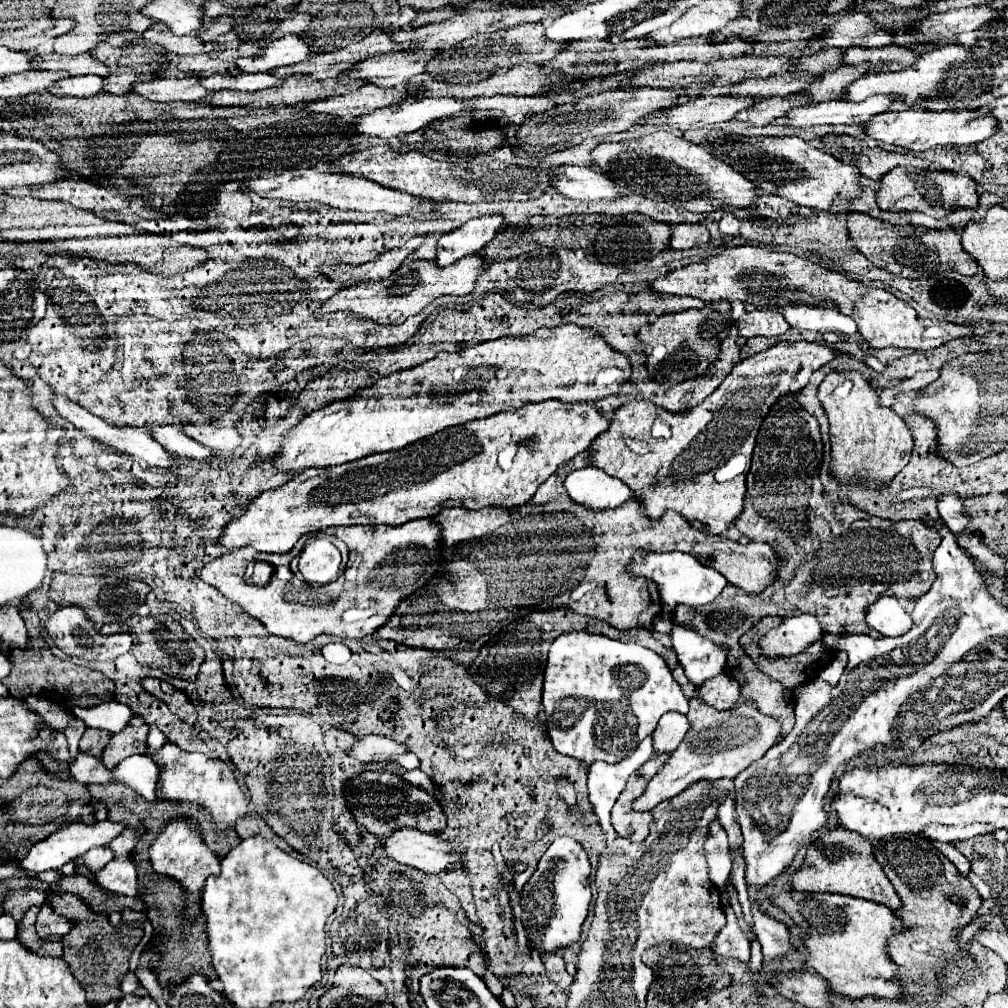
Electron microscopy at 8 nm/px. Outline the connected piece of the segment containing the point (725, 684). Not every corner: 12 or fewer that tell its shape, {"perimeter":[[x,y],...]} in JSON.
{"perimeter":[[720,673],[698,689],[712,707],[738,701],[736,679]]}

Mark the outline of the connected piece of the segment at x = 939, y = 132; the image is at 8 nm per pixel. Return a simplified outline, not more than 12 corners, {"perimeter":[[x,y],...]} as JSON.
{"perimeter":[[886,111],[866,133],[926,151],[998,133],[992,113]]}

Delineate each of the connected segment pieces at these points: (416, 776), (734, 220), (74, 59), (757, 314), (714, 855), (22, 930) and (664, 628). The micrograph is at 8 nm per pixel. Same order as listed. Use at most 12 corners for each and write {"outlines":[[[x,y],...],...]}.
{"outlines":[[[418,769],[400,775],[410,785],[422,785],[428,791],[436,791],[432,779]],[[734,213],[720,219],[722,237],[738,233],[740,221]],[[92,53],[40,59],[42,67],[70,75],[108,75]],[[754,309],[736,321],[740,337],[774,337],[790,329],[776,309]],[[712,821],[704,843],[712,883],[724,891],[732,859],[726,831]],[[30,907],[16,939],[30,951],[42,947],[34,923],[40,907]],[[662,613],[654,619],[656,631],[662,635],[672,633],[672,619],[668,613]]]}

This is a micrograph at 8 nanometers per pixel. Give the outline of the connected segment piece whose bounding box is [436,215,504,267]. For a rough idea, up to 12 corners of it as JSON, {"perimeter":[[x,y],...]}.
{"perimeter":[[482,215],[442,235],[436,263],[446,267],[482,251],[502,215]]}

